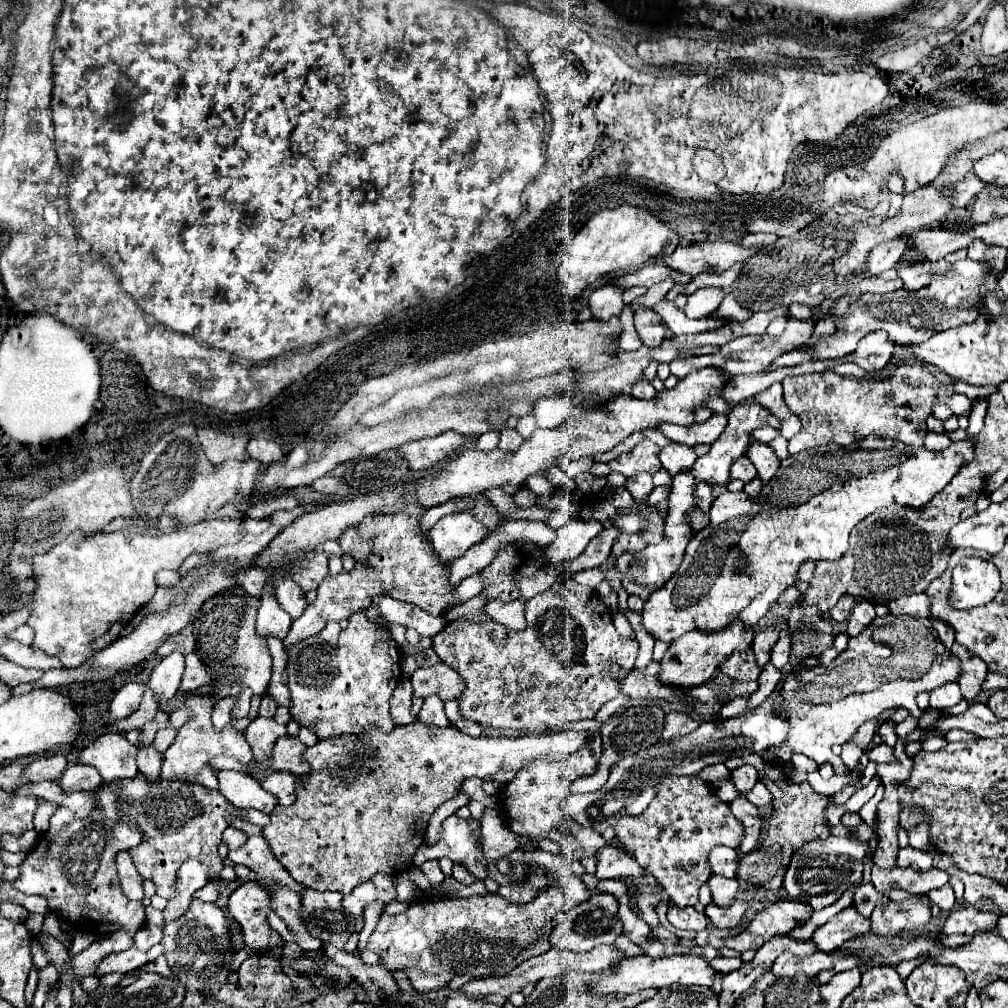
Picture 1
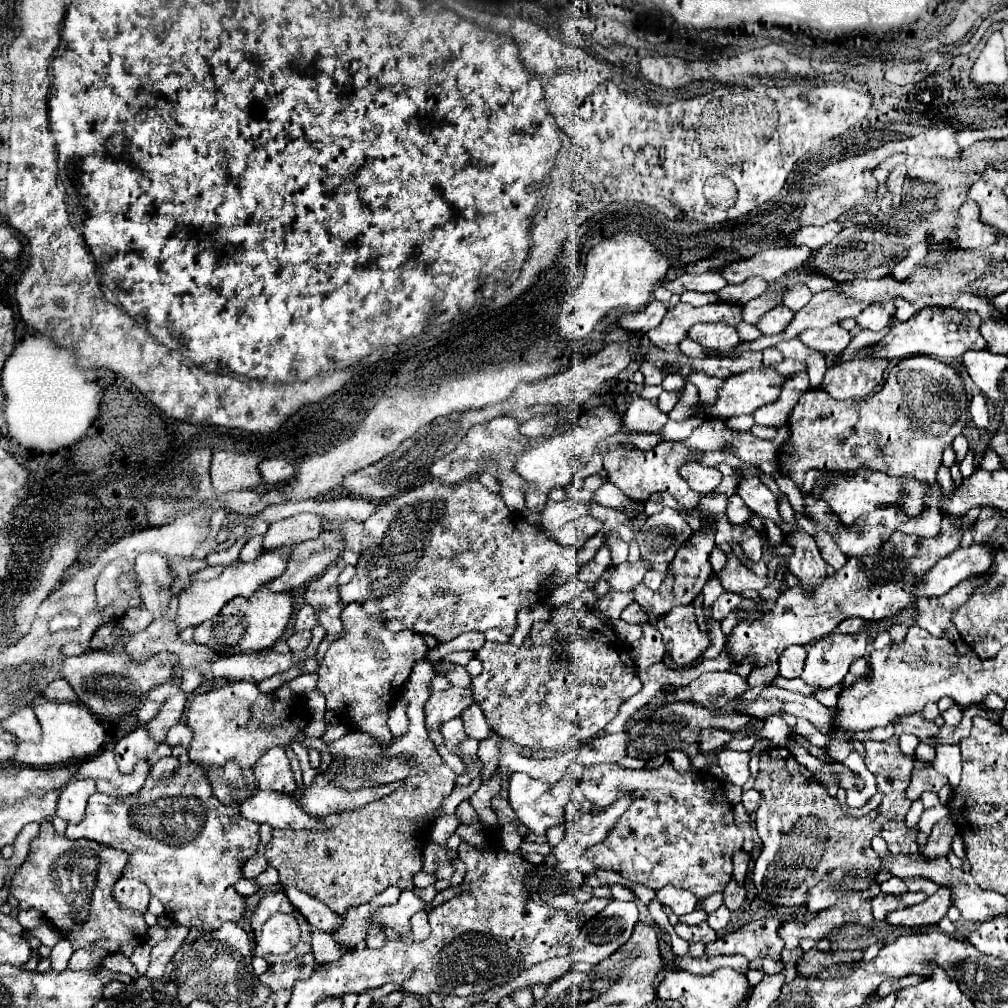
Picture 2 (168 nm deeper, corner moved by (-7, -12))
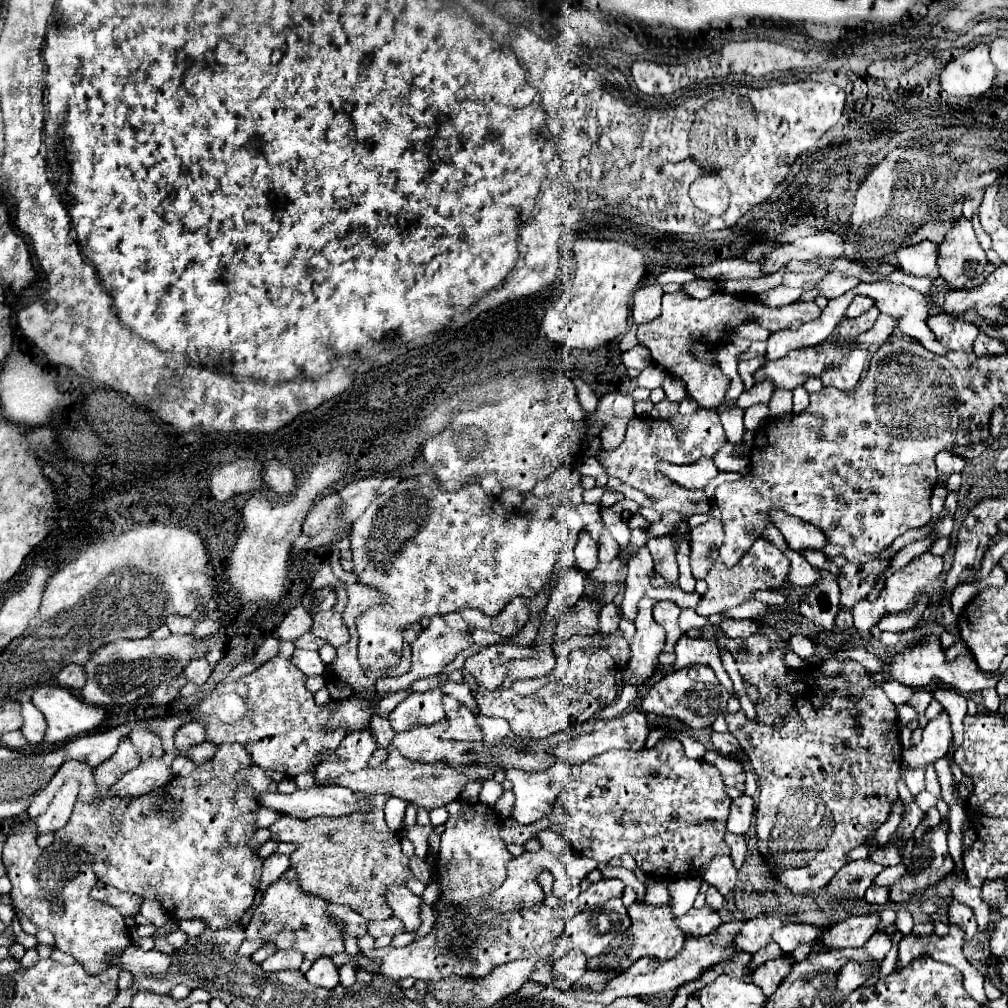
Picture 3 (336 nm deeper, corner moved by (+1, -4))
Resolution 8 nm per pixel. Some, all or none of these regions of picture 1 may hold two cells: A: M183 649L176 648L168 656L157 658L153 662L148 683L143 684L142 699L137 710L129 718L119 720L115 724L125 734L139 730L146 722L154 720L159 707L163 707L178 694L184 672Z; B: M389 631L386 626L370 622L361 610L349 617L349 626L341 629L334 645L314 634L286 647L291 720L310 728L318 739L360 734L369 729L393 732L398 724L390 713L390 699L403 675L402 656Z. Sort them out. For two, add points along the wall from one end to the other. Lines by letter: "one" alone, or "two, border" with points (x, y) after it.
A: two, border (149, 682), (155, 694), (159, 706)
B: one

